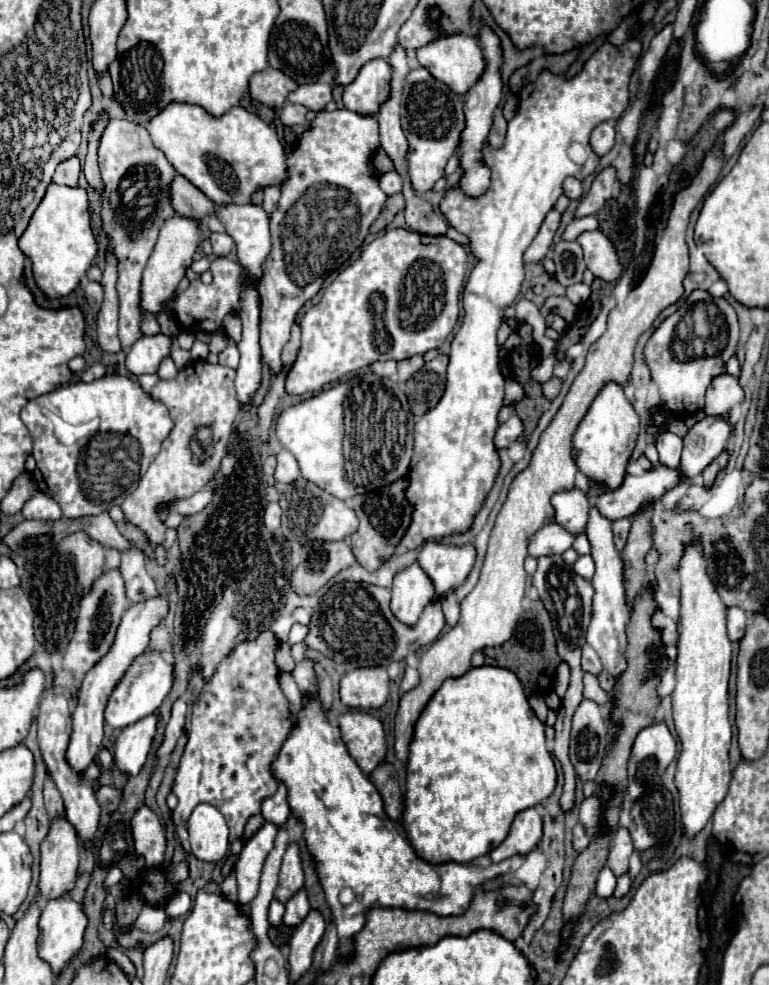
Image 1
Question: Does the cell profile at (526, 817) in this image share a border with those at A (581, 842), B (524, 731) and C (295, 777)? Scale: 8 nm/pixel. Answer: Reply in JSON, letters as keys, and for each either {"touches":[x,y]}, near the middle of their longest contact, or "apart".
{"A":"apart","B":{"touches":[510,827]},"C":{"touches":[510,857]}}

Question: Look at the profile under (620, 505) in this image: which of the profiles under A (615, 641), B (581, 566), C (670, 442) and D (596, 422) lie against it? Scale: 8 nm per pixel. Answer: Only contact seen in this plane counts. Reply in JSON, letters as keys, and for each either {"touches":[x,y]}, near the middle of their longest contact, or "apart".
{"A":{"touches":[600,513]},"B":"apart","C":{"touches":[668,467]},"D":{"touches":[619,486]}}

